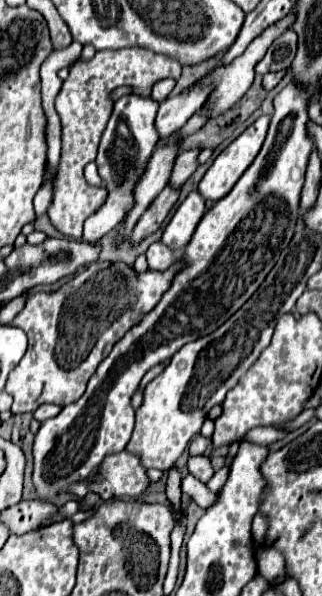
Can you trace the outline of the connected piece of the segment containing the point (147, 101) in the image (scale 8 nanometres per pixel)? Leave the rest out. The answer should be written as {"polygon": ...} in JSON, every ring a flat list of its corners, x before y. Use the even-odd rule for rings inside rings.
{"polygon":[[128,95,116,101,96,157,98,173,102,177,104,189,108,191,108,197,104,205,86,219,82,239,102,239,106,233,116,229,132,209,136,181,140,181,140,173,144,173,144,165,148,165,148,157,152,157,152,151,160,139,154,127,156,111,158,111,158,103,152,101,150,97]]}

